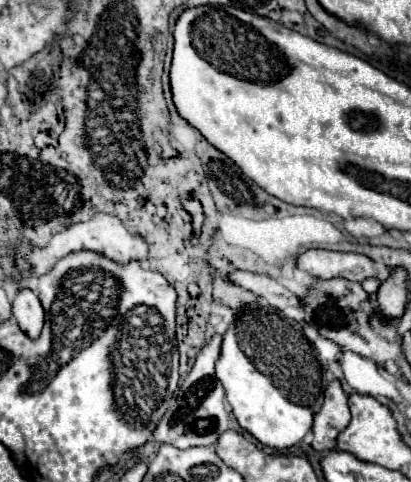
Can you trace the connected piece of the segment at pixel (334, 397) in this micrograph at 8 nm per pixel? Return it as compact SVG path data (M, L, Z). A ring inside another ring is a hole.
M334 379L324 391L324 403L314 415L314 443L316 451L326 451L336 445L336 435L350 423L348 395L338 379Z

